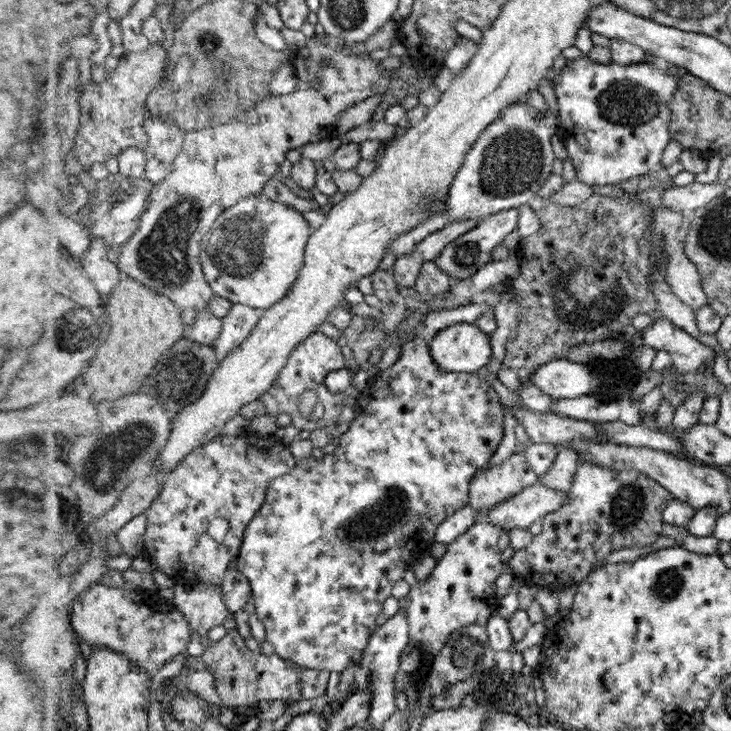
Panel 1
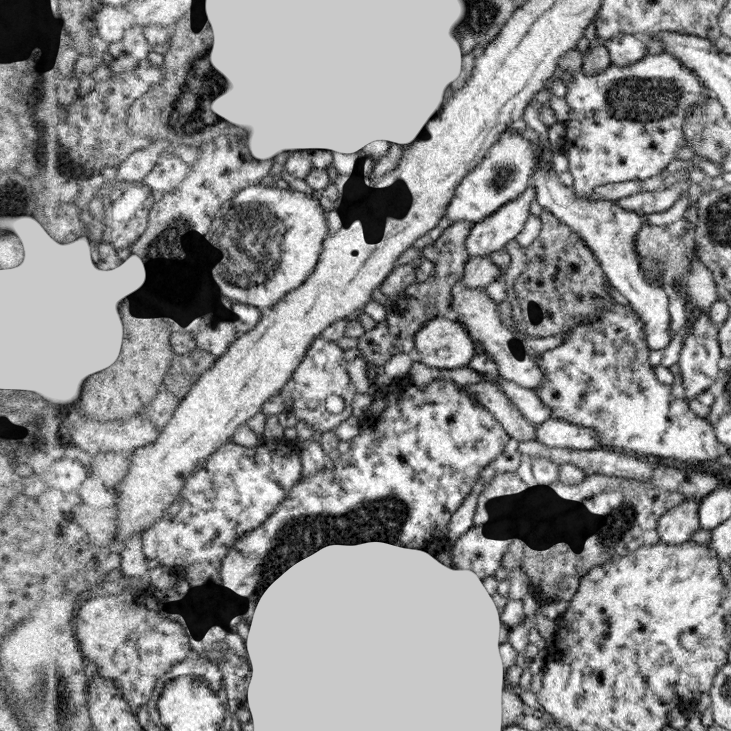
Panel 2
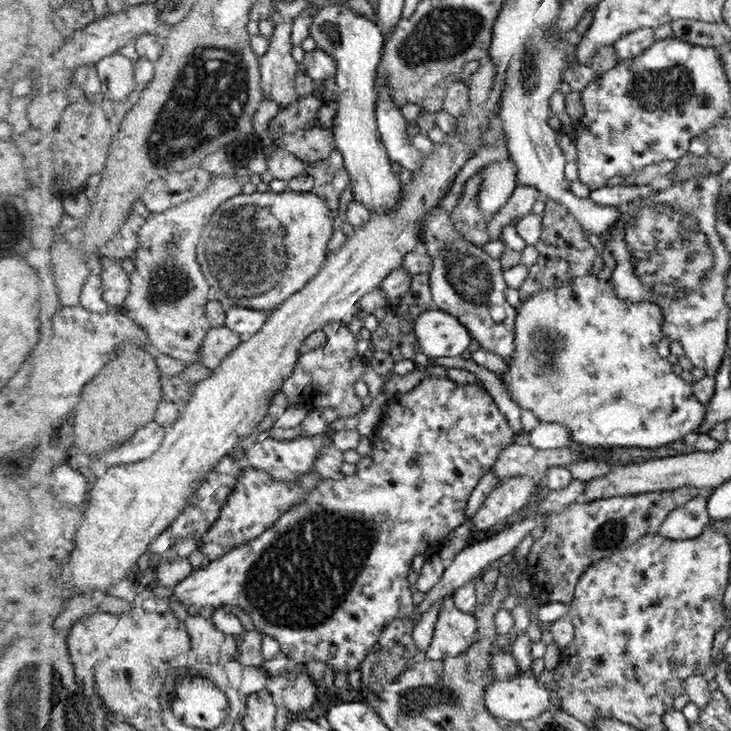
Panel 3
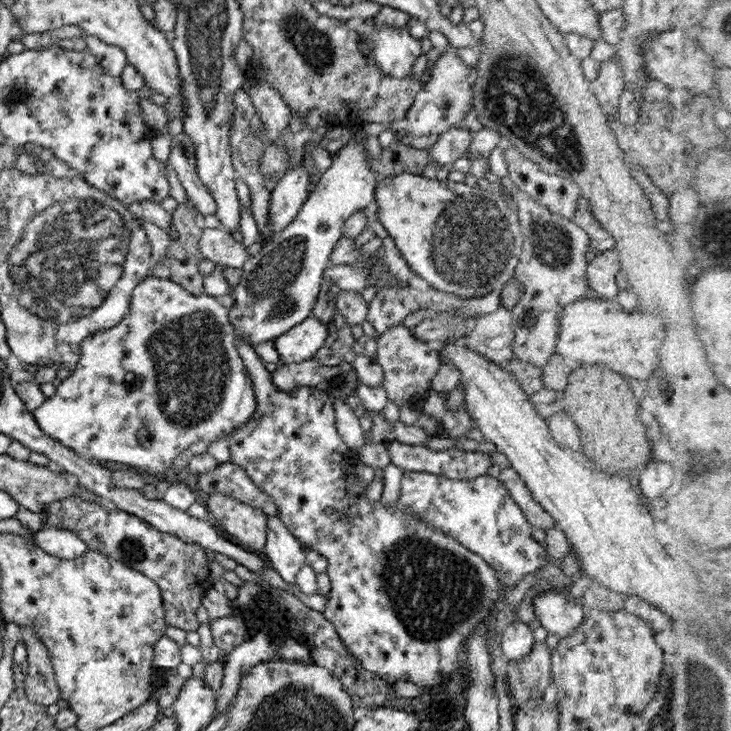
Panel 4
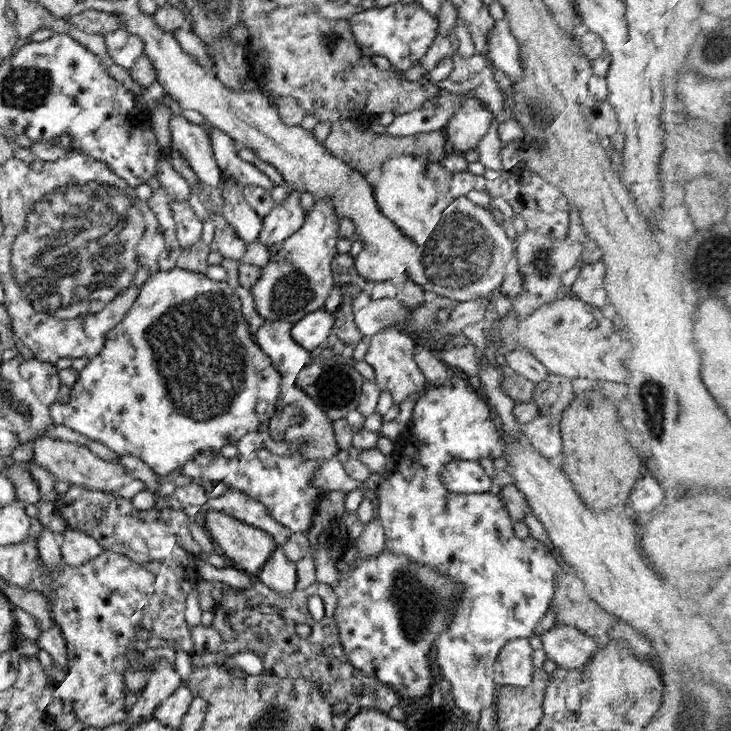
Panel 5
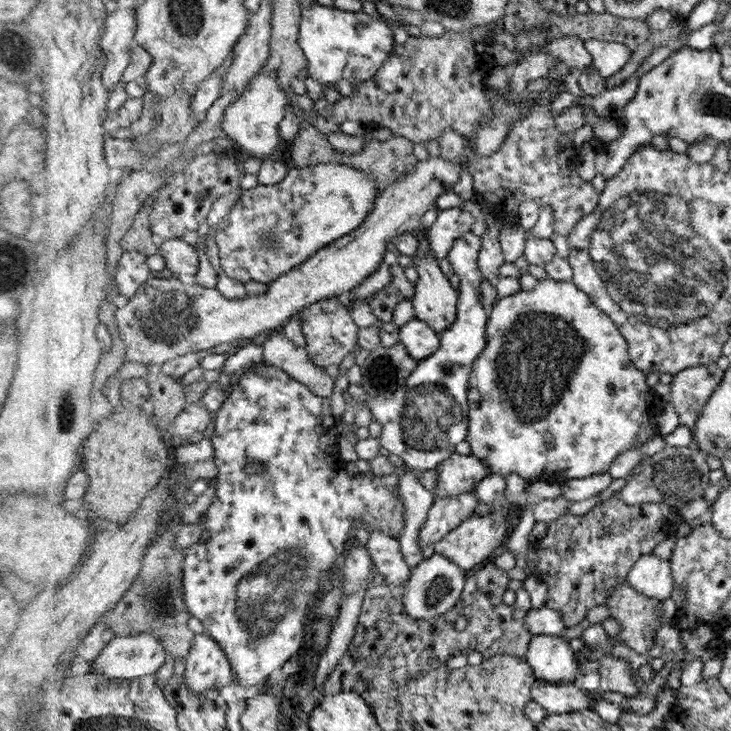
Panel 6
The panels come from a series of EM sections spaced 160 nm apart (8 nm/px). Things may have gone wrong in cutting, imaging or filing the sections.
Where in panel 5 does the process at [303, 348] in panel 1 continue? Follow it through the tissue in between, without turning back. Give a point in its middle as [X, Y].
[391, 354]

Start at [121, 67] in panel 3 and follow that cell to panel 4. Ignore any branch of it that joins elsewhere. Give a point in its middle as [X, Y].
[605, 88]

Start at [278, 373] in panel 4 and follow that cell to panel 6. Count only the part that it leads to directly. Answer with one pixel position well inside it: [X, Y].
[387, 370]

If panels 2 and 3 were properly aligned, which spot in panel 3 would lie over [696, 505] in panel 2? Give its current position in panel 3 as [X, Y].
[702, 496]

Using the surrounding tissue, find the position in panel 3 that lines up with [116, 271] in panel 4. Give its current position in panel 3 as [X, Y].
[620, 262]

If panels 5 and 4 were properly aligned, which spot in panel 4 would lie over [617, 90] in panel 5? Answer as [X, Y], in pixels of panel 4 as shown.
[626, 80]

